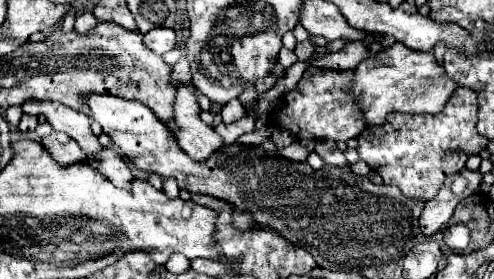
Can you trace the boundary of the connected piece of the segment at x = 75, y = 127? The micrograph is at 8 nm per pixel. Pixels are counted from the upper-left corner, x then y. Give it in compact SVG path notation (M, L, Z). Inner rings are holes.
M26 100L22 104L22 110L32 116L44 116L54 130L72 136L88 156L92 152L102 150L98 138L90 132L90 118L86 114L72 110L60 102L40 102L40 100Z

